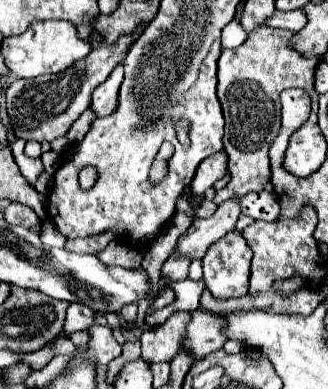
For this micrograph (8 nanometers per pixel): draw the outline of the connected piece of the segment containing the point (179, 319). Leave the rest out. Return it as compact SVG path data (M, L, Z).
M175 311L159 328L143 332L141 358L145 362L169 362L180 349L190 317L187 311Z

